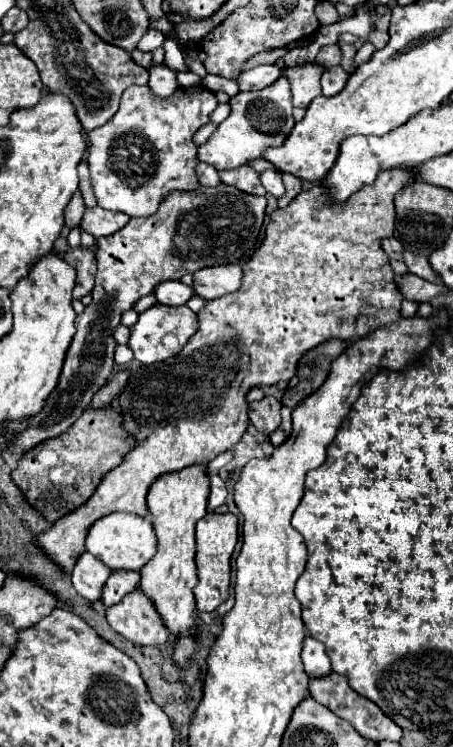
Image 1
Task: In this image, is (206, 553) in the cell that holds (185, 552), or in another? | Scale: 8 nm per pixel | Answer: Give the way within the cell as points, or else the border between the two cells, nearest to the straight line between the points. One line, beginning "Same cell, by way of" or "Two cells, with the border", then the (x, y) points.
Two cells, with the border (198, 612), (194, 597), (194, 589), (198, 582), (195, 562), (196, 525), (201, 518), (208, 514), (208, 511)

